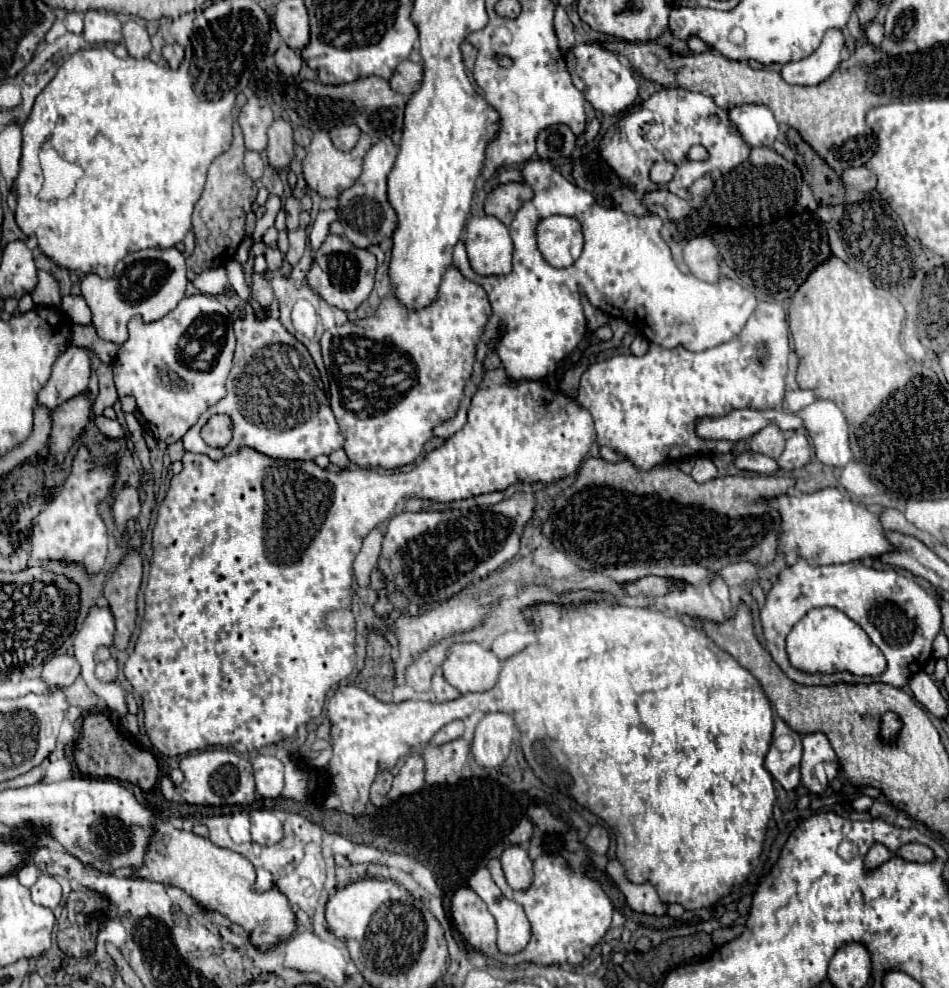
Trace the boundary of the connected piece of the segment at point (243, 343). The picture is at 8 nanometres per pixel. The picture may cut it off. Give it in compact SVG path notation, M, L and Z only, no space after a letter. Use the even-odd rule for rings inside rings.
M247 306L247 318L235 322L237 350L227 378L227 396L201 414L199 422L183 436L185 450L207 454L219 460L241 446L251 446L261 454L283 460L313 460L343 446L337 420L325 398L323 382L307 348L291 336L277 318L259 320ZM213 414L227 414L233 422L233 438L225 448L211 448L199 430Z

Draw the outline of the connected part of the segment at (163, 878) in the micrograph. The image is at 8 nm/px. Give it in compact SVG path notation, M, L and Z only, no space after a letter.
M153 822L153 838L147 846L143 866L135 872L143 880L185 890L197 902L205 904L205 908L219 912L233 924L239 924L251 936L251 942L259 948L271 948L279 938L285 940L295 930L295 914L291 912L287 898L277 888L265 894L255 894L251 890L255 868L247 858L233 850L215 846L209 838L179 830L169 822Z

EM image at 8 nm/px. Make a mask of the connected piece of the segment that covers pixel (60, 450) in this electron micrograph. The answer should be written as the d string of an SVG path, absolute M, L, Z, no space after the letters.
M85 394L75 396L73 400L69 400L67 404L55 410L49 444L51 444L51 454L57 462L63 462L65 452L73 444L73 438L85 430L89 420L89 410L91 410L91 402Z

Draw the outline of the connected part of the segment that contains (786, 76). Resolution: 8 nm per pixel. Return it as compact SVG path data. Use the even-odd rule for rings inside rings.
M831 28L825 32L821 46L799 62L787 62L781 70L781 76L787 84L815 86L825 82L839 66L845 50L845 36L841 30Z

